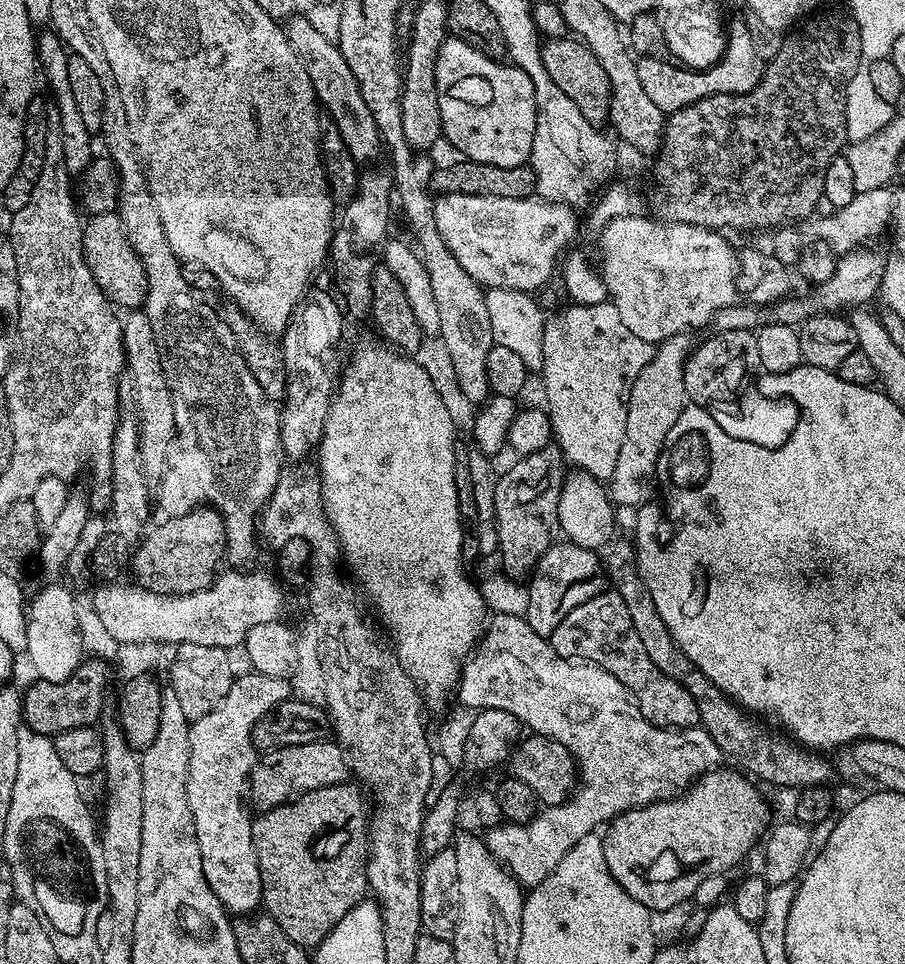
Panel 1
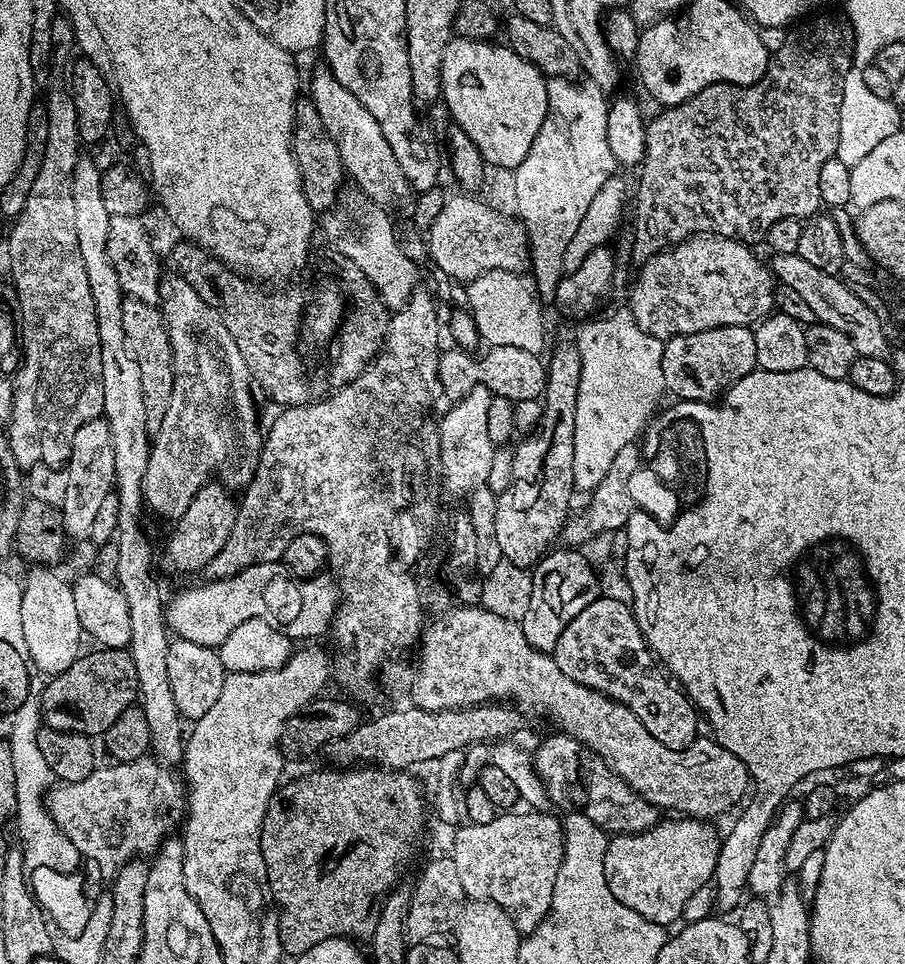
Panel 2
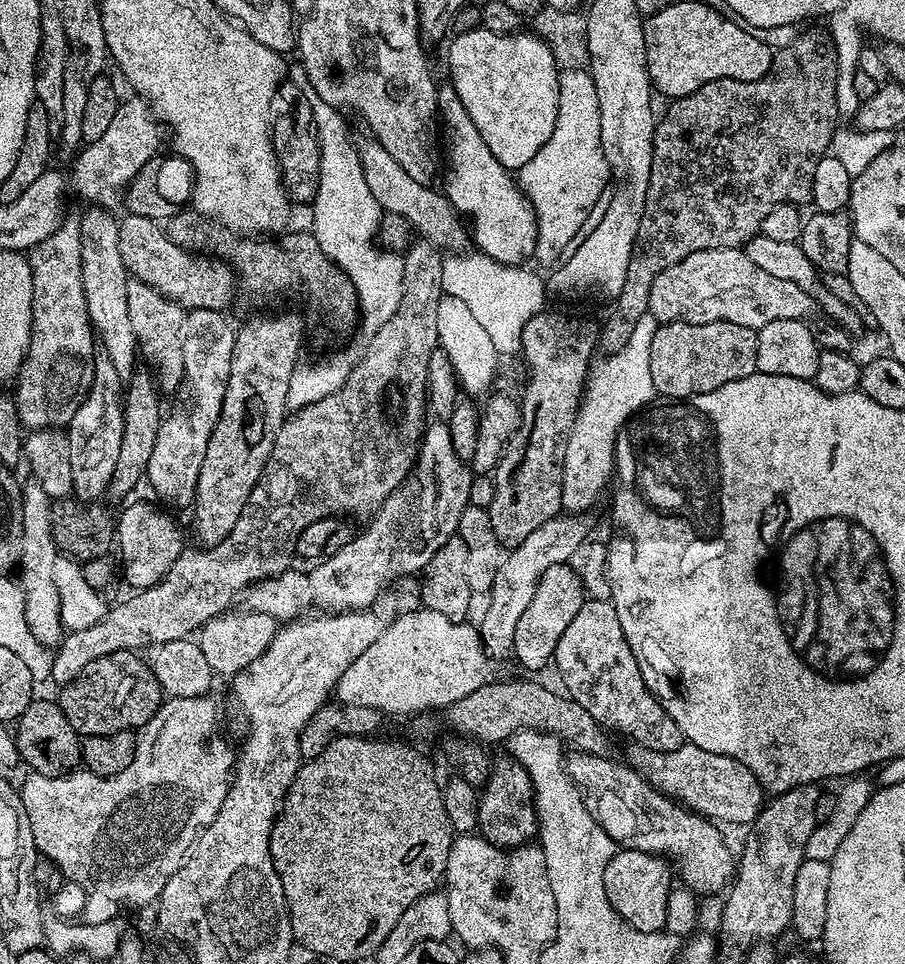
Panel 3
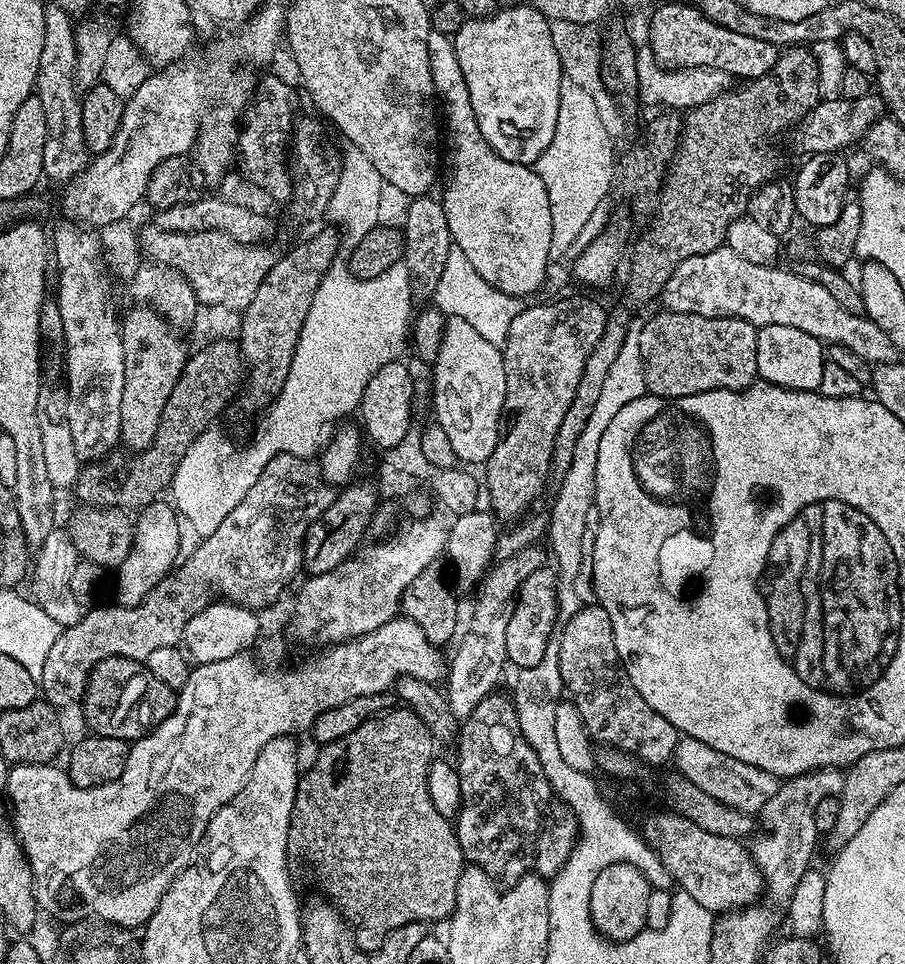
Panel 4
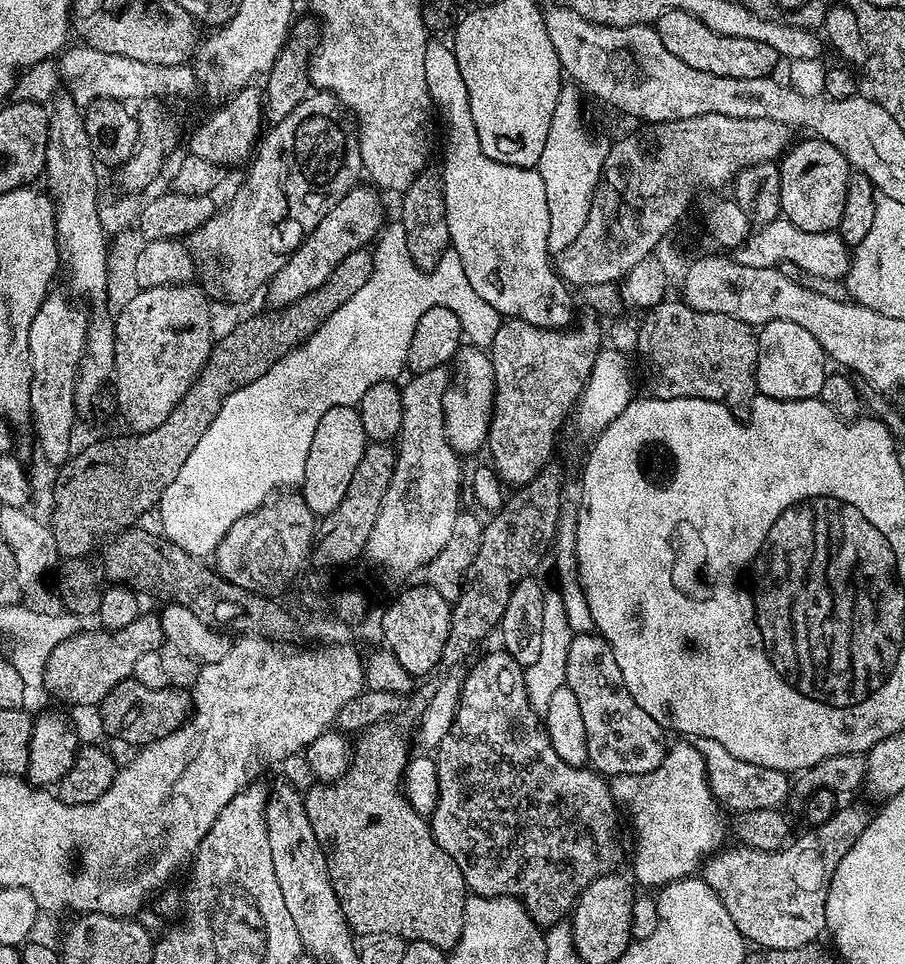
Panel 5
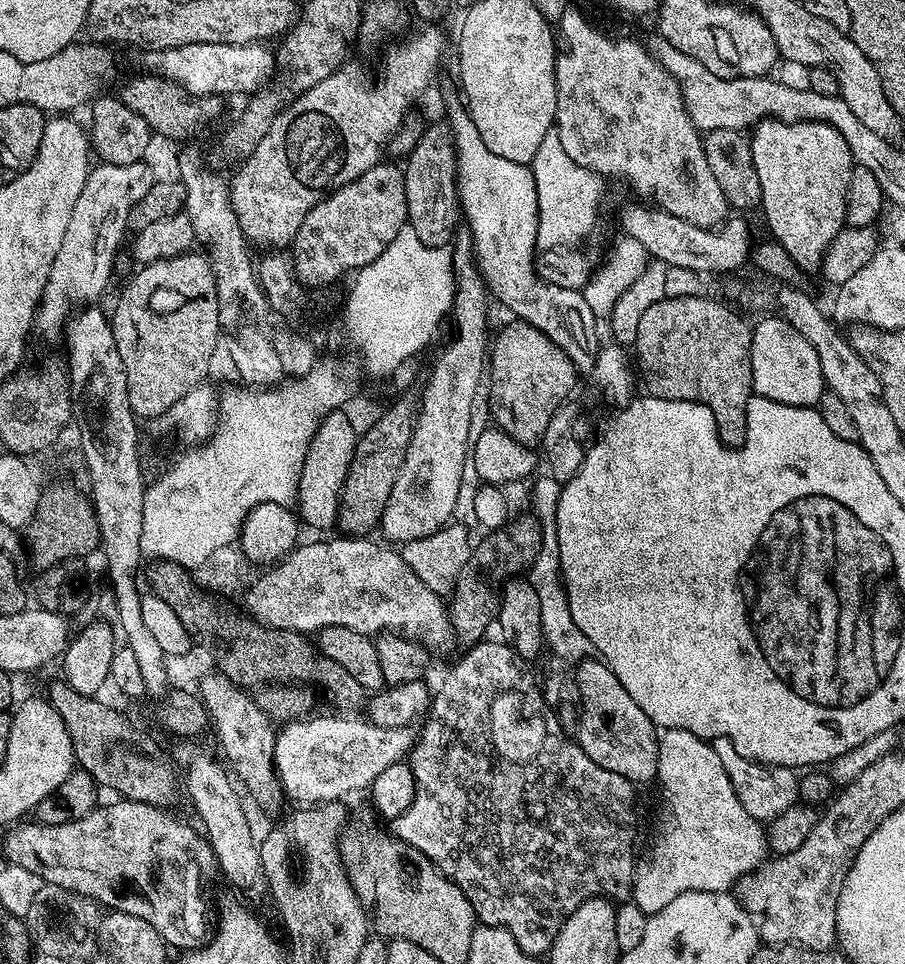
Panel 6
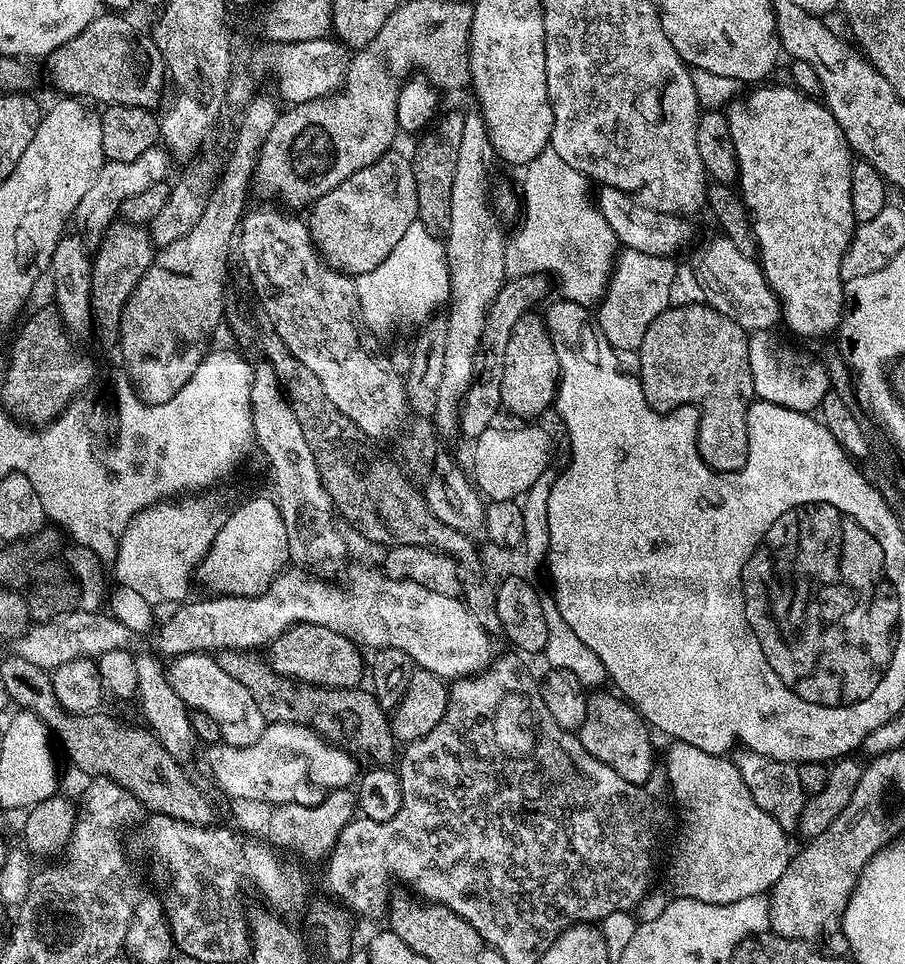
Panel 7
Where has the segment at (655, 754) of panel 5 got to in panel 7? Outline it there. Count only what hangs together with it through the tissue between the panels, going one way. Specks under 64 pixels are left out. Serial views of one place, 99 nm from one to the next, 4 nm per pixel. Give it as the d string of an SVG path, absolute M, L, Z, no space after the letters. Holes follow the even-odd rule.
M593 691L591 693L593 696L589 698L588 705L584 708L584 721L581 722L580 728L578 727L582 746L586 746L586 750L594 754L594 758L598 758L598 762L606 762L610 770L626 778L626 782L645 784L654 772L652 740L648 737L649 725L627 700L611 691L610 693L604 691Z

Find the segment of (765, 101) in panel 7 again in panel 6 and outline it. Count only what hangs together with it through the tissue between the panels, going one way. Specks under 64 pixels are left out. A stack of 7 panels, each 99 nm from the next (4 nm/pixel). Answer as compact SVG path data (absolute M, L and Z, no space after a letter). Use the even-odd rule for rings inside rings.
M762 120L750 132L752 161L758 170L760 187L759 211L764 211L764 220L772 231L771 239L790 254L801 272L811 274L824 262L824 255L834 242L834 238L845 228L846 190L850 186L850 174L854 163L850 146L834 126L817 120L806 122L782 122L781 120Z

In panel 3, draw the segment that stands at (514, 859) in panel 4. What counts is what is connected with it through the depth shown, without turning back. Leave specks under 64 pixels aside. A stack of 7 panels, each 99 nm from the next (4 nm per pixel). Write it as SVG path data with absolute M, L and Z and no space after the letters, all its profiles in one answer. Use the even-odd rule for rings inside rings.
M507 754L501 756L500 761L497 759L493 763L488 782L480 792L478 832L496 847L511 850L529 843L537 835L536 795L528 771L511 756Z

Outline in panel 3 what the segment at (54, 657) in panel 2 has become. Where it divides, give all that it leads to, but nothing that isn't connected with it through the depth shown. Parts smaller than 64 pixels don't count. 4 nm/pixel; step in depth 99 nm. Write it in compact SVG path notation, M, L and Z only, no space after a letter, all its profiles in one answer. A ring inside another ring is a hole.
M35 478L23 485L24 505L22 506L22 558L18 565L18 585L24 592L26 626L40 644L59 645L66 629L60 623L60 603L58 602L58 586L54 578L54 562L58 549L52 533L53 499L42 490Z

